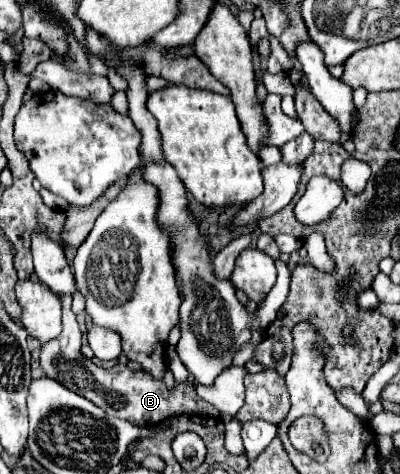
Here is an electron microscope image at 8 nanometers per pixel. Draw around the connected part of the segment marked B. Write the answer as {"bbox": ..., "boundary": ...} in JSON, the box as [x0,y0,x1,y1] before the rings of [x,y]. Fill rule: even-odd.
{"bbox":[40,294,216,426],"boundary":[[[56,294],[62,302],[62,332],[46,342],[40,352],[40,366],[44,374],[60,384],[64,384],[68,390],[76,392],[78,396],[84,396],[86,400],[94,402],[102,410],[116,410],[118,418],[124,418],[136,426],[146,426],[146,424],[160,424],[168,420],[170,416],[216,416],[216,408],[208,402],[204,402],[196,394],[196,382],[174,382],[174,388],[168,388],[164,380],[152,380],[148,372],[144,370],[130,370],[124,364],[118,364],[110,370],[100,368],[92,364],[88,358],[82,356],[80,352],[80,342],[82,342],[82,332],[76,322],[76,314],[72,312],[72,296],[60,296]]]}

